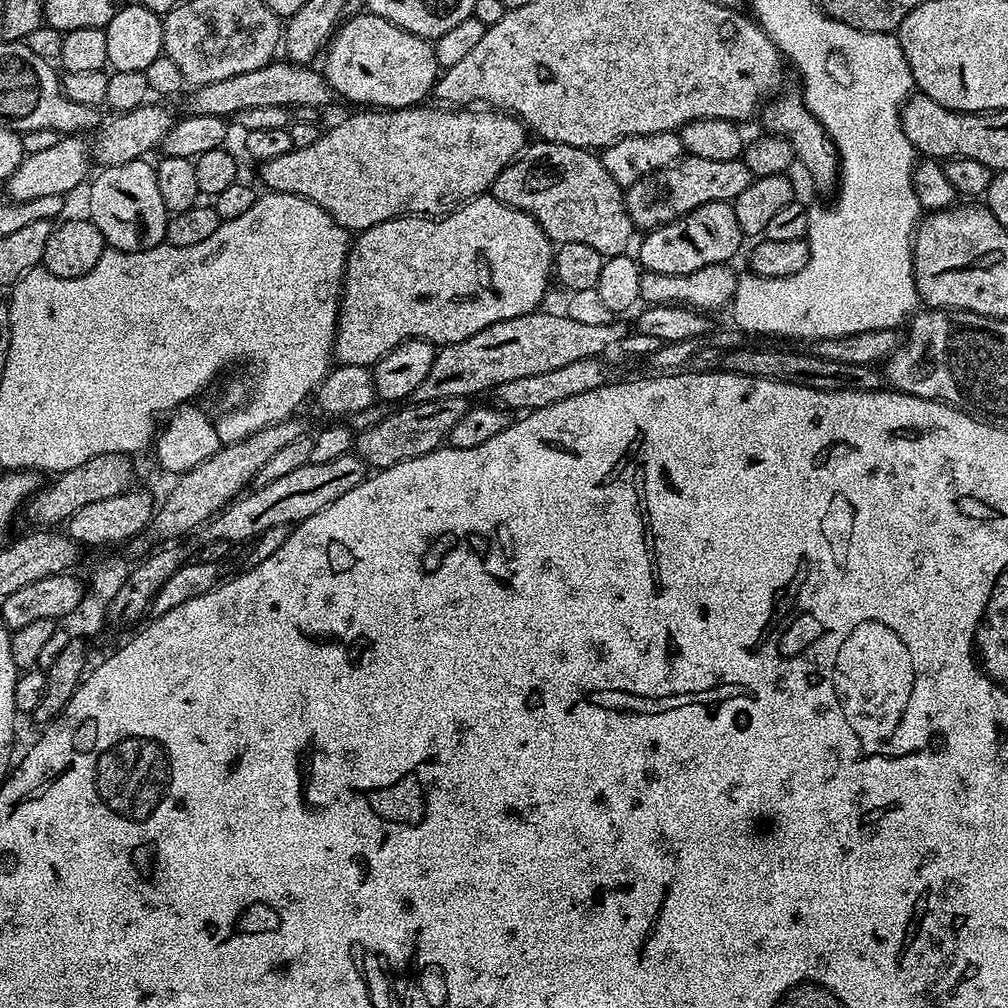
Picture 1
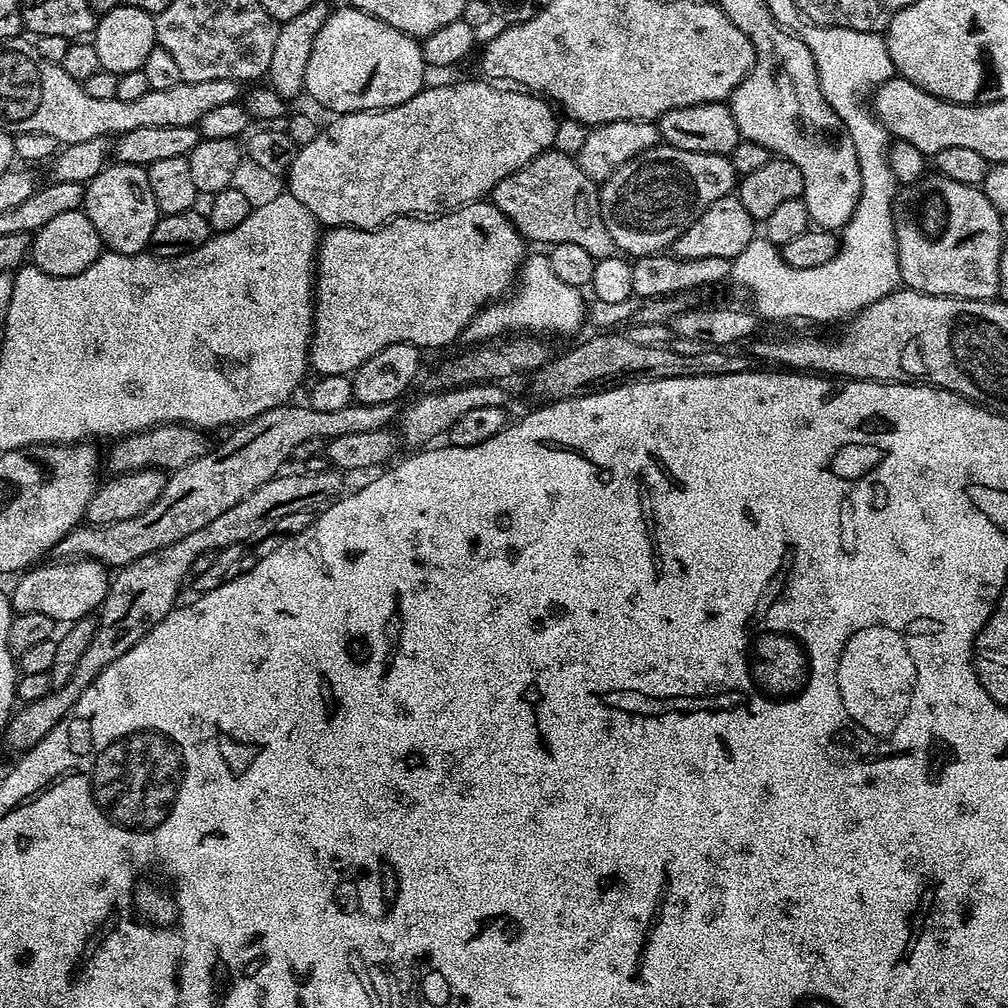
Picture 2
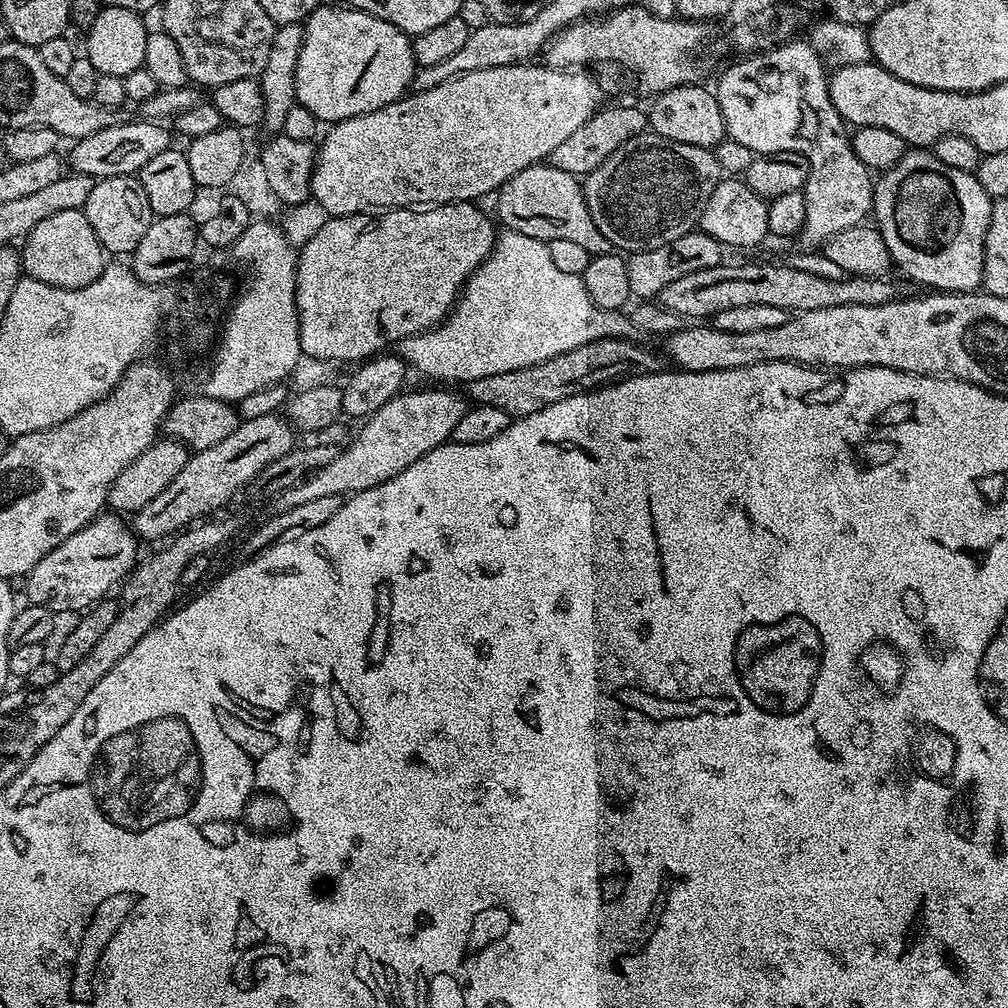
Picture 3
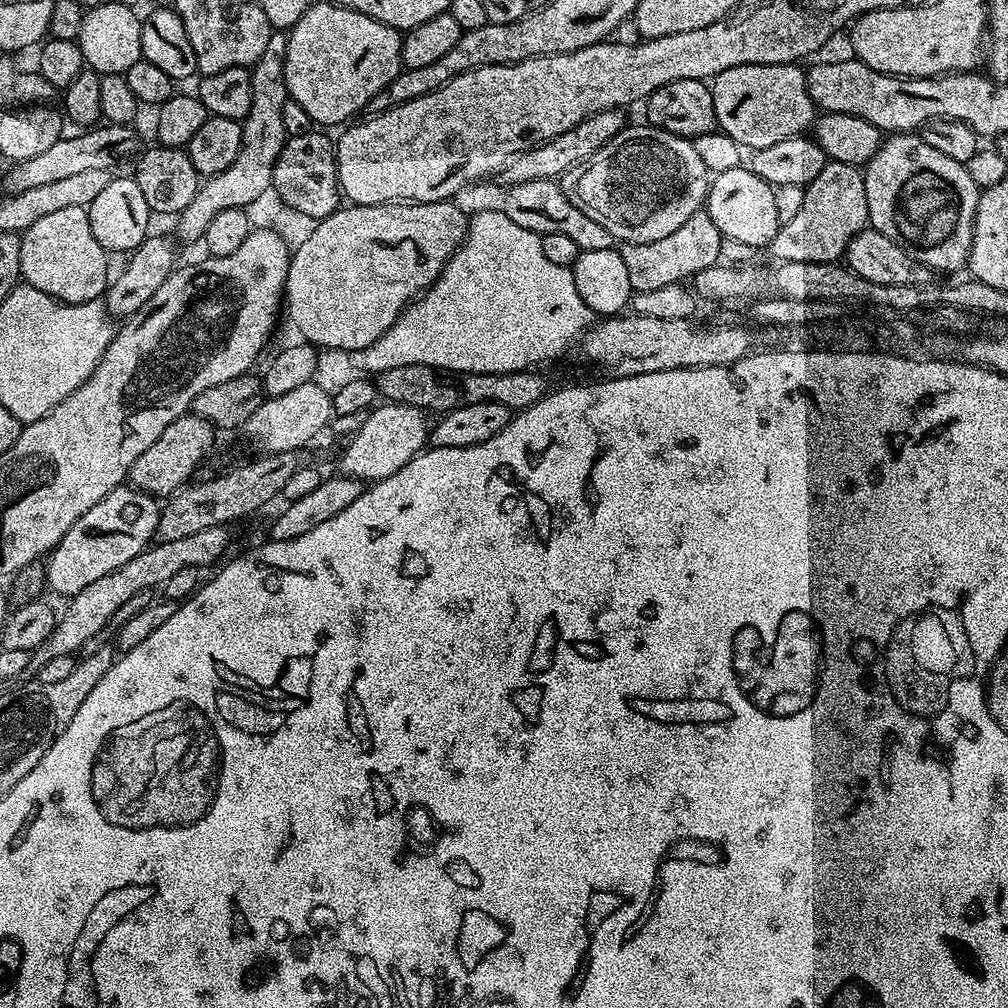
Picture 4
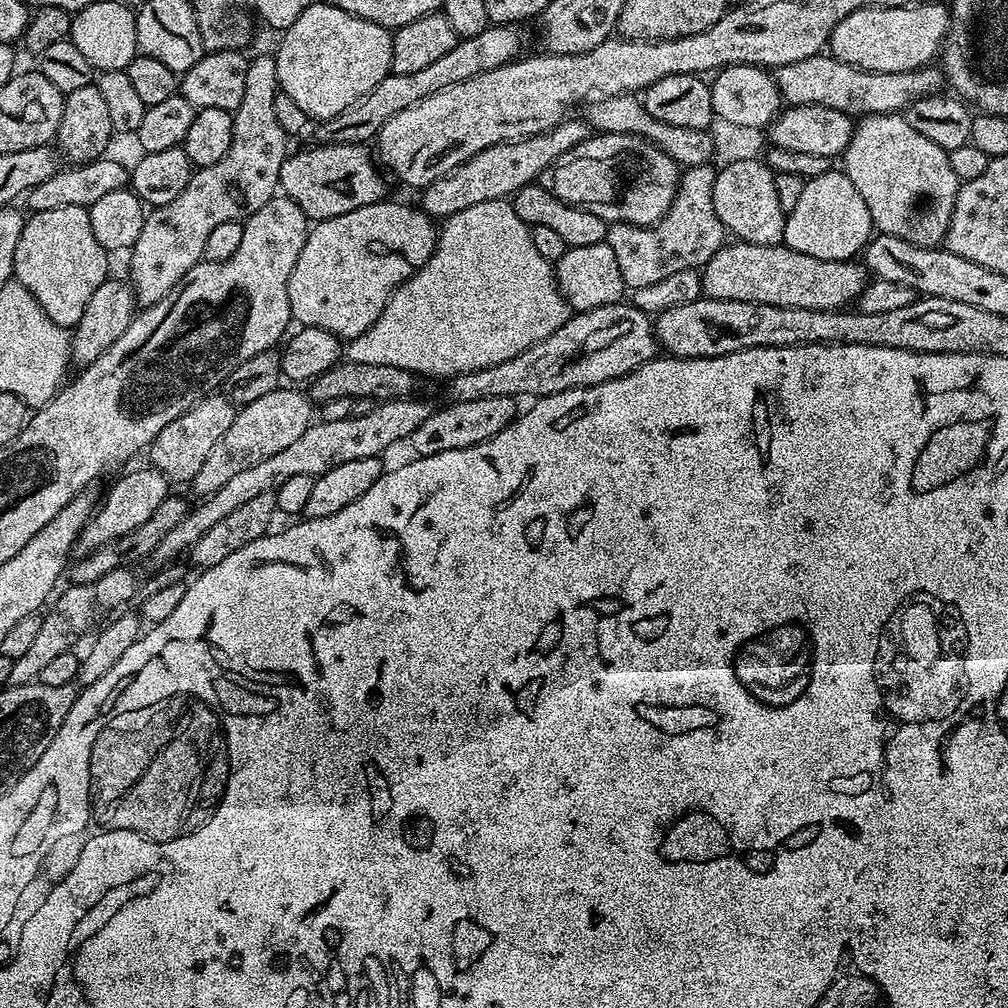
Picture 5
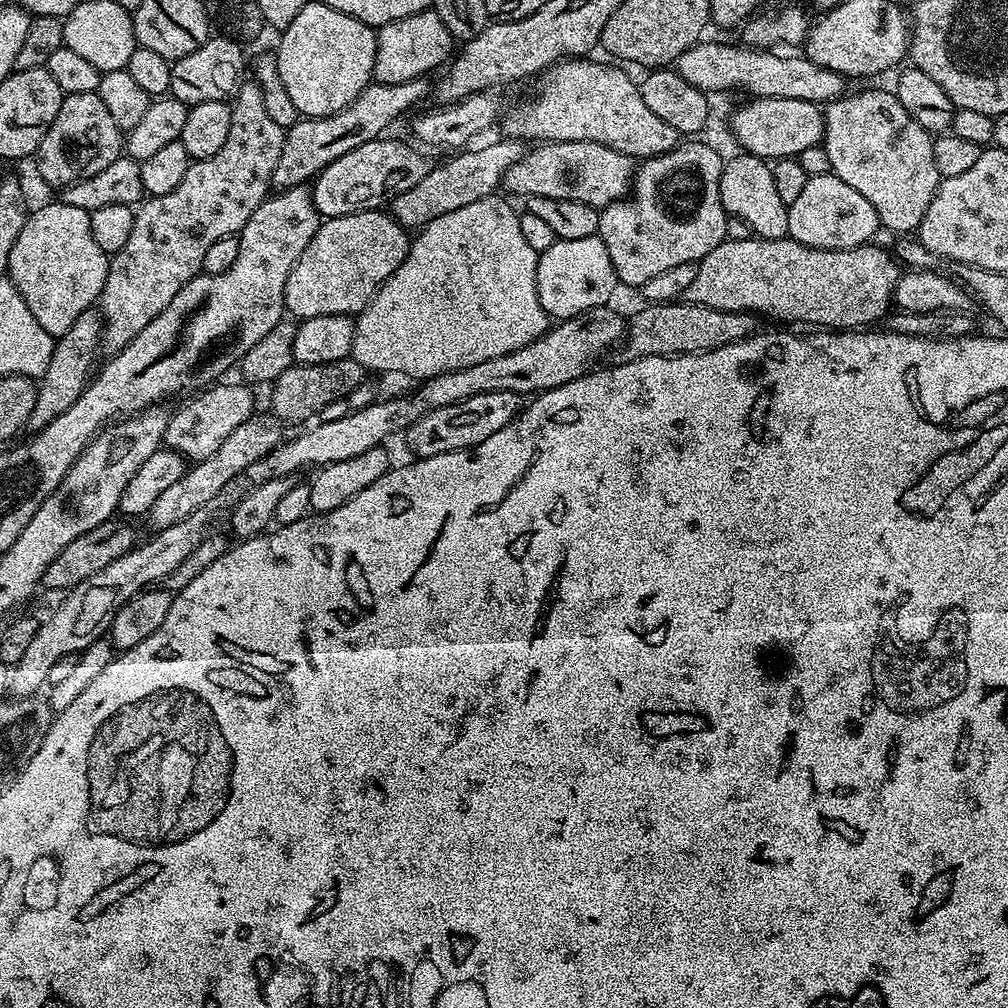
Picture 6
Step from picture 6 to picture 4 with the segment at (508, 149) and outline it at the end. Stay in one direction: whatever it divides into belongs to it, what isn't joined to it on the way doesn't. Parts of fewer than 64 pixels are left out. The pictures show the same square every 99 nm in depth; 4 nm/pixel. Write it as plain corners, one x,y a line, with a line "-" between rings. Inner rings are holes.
618,108
602,110
582,122
578,122
570,130
566,130
566,134
558,134
558,138
550,138
544,144
527,148
525,152
517,152
515,156
508,159
502,176
508,179
509,185
538,182
539,180
556,180
563,176
566,170
578,166
586,158
590,158
590,154
602,150
602,146
606,146
606,142
610,142
610,138
614,138
614,134
621,132
626,127
624,114

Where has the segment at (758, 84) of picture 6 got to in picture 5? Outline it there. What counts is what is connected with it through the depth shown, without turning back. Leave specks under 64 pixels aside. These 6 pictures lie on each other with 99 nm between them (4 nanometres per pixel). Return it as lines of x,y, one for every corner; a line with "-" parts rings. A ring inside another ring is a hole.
831,54
802,58
802,62
790,62
775,69
774,79
785,105
830,106
853,118
870,116
874,112
899,113
918,98
939,93
946,84
943,71
936,66
916,68
913,72
867,72
836,60

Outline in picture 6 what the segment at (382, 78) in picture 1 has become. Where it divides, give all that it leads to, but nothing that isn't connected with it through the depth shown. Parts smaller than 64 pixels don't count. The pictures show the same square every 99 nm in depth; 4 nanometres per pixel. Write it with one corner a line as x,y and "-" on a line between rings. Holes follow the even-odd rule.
310,2
298,10
298,18
279,33
280,45
275,45
274,51
282,86
286,86
286,94
290,94
294,106
298,106
301,117
329,116
348,108
365,86
373,83
376,33
373,25
358,22
358,18
350,18
350,14
342,14
342,10
334,10
322,2

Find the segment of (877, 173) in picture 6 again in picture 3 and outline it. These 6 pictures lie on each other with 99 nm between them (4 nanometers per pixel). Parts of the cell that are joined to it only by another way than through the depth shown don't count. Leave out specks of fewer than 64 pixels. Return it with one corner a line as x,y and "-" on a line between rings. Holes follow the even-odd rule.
908,150
893,168
886,169
875,181
871,215
897,269
900,267
914,283
925,284
928,287
925,289
940,294
955,294
977,291
984,283
984,247
993,203
986,190
978,186
973,173
942,166
931,151

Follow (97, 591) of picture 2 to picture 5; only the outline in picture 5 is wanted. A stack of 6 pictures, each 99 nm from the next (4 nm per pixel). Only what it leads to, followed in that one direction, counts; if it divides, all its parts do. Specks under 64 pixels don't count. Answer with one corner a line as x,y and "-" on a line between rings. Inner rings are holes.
143,467
137,472
130,473
129,476
122,477
105,494
104,501
101,504
99,501
98,507
92,513
92,519
89,520
79,540
76,541
75,551
77,553
90,553
103,544
109,544
111,540
117,540
138,530
138,526
142,526
142,522
146,522
146,518
150,518
150,514
154,514
158,506
162,506
162,502
170,495
170,482
156,468

